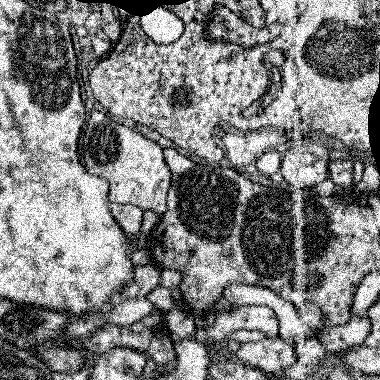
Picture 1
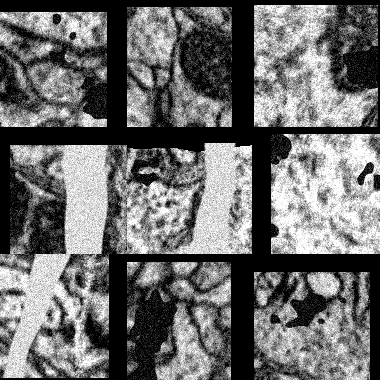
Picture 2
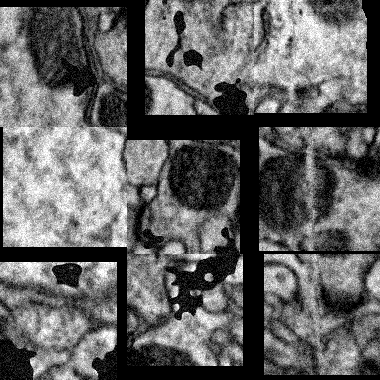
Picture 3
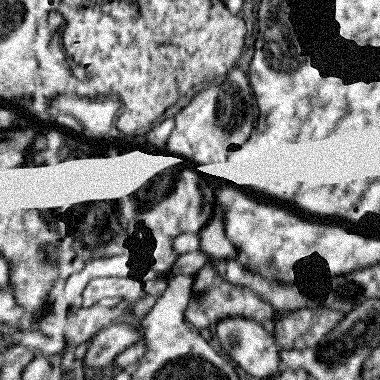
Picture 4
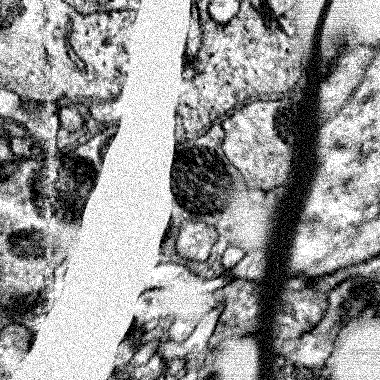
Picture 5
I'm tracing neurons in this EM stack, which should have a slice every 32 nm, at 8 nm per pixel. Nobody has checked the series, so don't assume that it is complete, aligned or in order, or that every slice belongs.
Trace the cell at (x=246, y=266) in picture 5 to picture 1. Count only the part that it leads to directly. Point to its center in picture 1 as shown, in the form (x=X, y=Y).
(x=146, y=278)

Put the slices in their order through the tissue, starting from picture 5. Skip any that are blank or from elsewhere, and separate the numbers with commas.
5, 3, 2, 4, 1

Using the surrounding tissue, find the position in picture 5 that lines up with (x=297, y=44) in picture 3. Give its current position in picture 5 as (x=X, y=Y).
(x=39, y=54)

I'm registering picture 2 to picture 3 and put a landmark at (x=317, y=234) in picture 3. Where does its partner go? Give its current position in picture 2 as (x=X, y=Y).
(x=97, y=268)

